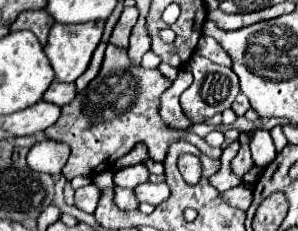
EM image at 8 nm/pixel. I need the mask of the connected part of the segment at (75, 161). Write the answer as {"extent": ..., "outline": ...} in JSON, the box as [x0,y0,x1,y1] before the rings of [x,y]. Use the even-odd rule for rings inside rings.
{"extent":[45,44,219,180],"outline":[[[107,44],[99,74],[73,98],[71,104],[63,106],[61,118],[45,130],[45,136],[71,146],[71,156],[65,164],[65,178],[73,180],[75,176],[95,176],[103,170],[113,170],[113,164],[135,144],[145,144],[155,162],[165,160],[167,148],[175,140],[187,140],[209,158],[219,158],[219,148],[211,148],[203,138],[189,130],[173,130],[161,120],[159,98],[169,86],[171,80],[167,80],[157,68],[149,70],[135,66],[125,50]]]}

